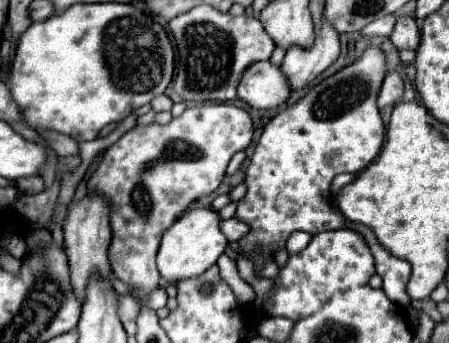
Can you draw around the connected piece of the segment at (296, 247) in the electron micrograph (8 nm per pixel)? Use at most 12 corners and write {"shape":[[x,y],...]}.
{"shape":[[292,232],[286,240],[288,254],[304,250],[312,234]]}

